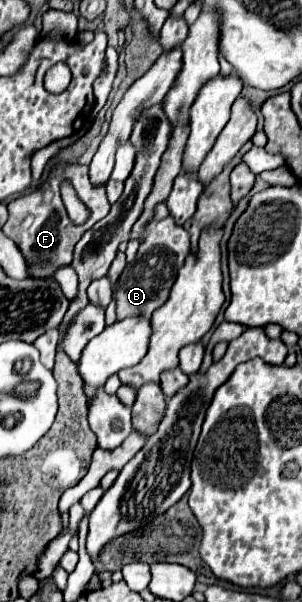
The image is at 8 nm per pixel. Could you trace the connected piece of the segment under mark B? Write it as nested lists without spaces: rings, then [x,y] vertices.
[[[172,217],[162,221],[148,223],[144,229],[144,241],[138,247],[134,261],[122,271],[116,285],[116,315],[118,319],[126,317],[144,317],[150,319],[152,313],[168,301],[170,289],[176,281],[176,273],[190,255],[190,235],[184,227],[178,227]]]

